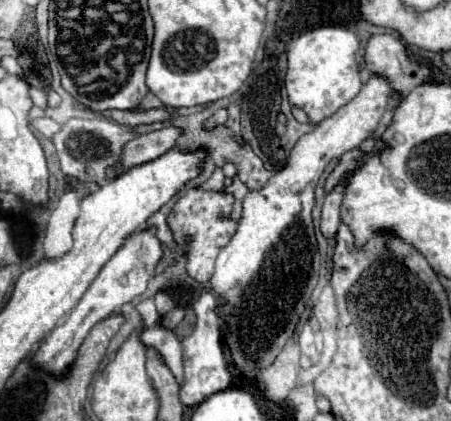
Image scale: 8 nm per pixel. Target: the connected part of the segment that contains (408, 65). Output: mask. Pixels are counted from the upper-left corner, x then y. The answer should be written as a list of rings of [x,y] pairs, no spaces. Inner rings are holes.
[[[373,34],[369,38],[367,50],[365,50],[365,64],[367,64],[369,72],[385,76],[393,84],[393,90],[399,92],[399,94],[405,94],[405,96],[415,86],[421,86],[421,84],[433,80],[431,66],[427,62],[415,62],[415,60],[411,60],[409,54],[407,54],[407,50],[405,50],[405,44],[401,42],[401,38],[397,38],[393,34]]]

